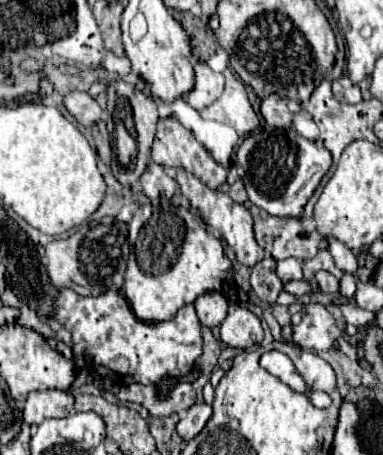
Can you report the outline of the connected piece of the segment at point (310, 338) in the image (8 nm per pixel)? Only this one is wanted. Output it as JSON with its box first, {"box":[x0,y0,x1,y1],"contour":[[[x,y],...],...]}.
{"box":[294,302,342,352],"contour":[[[308,302],[302,310],[304,318],[294,326],[294,342],[312,352],[328,352],[334,340],[342,336],[334,316],[320,302]]]}

